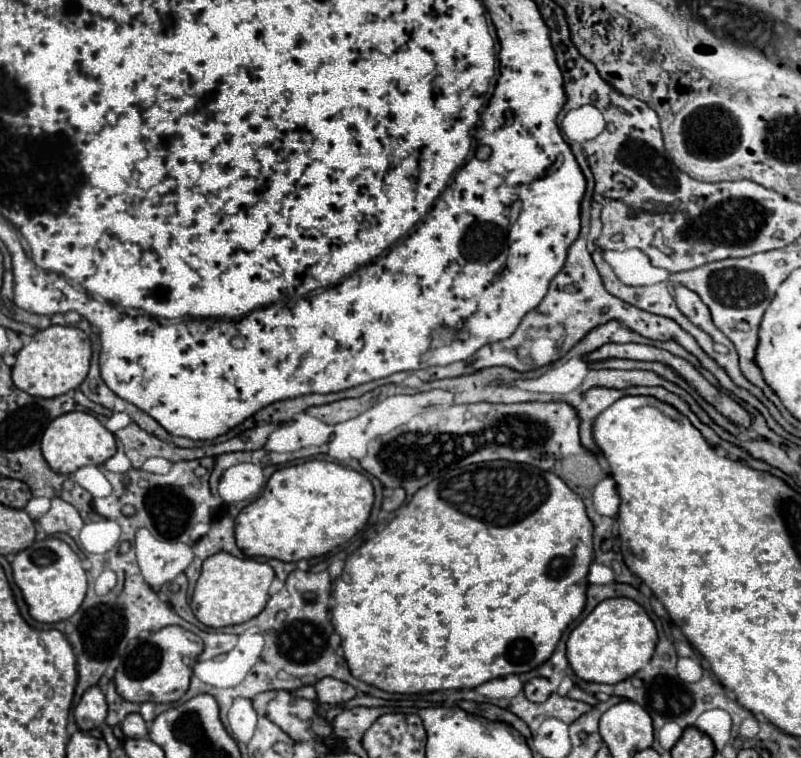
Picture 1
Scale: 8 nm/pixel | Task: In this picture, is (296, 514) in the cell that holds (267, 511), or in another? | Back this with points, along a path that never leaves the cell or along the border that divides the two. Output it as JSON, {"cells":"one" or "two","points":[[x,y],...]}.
{"cells":"one","points":[[282,511]]}

